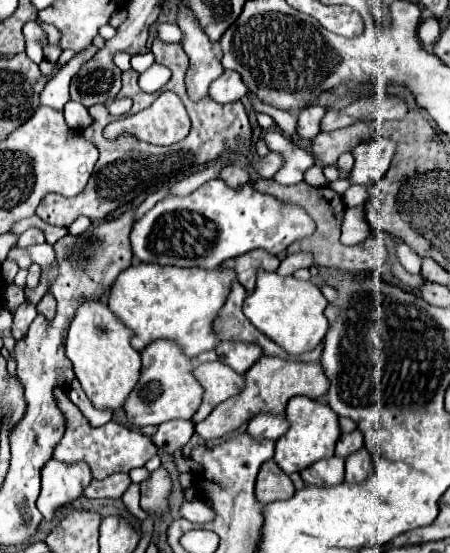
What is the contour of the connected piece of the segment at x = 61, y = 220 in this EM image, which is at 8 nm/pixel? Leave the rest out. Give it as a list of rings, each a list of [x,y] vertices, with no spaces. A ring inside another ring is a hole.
[[[155,38],[151,52],[155,54],[157,64],[163,64],[173,72],[171,80],[163,86],[163,90],[147,94],[137,84],[139,74],[135,70],[127,70],[127,72],[123,72],[123,96],[133,98],[131,112],[139,112],[139,110],[151,106],[153,100],[161,92],[165,92],[165,90],[175,92],[187,108],[187,114],[191,120],[189,134],[181,142],[175,142],[171,146],[153,146],[153,144],[137,140],[135,136],[129,136],[129,134],[121,134],[117,140],[105,140],[103,130],[113,118],[103,110],[105,106],[99,106],[99,104],[91,106],[89,114],[91,114],[93,122],[91,122],[91,126],[77,130],[77,134],[85,136],[85,140],[93,142],[99,150],[99,160],[95,164],[93,176],[89,178],[89,184],[85,186],[85,190],[75,198],[65,198],[65,196],[57,196],[57,194],[45,196],[45,200],[41,200],[41,204],[37,208],[37,216],[41,220],[45,220],[53,226],[65,226],[65,228],[81,214],[91,220],[103,220],[109,212],[113,212],[121,204],[133,200],[135,196],[143,194],[147,188],[159,186],[163,182],[169,182],[171,178],[179,178],[187,172],[193,172],[193,170],[205,166],[207,162],[223,156],[223,152],[227,154],[227,150],[237,152],[237,154],[247,152],[247,148],[251,144],[251,124],[247,120],[247,112],[245,112],[243,104],[241,102],[217,104],[211,98],[205,98],[199,102],[189,100],[189,96],[185,92],[185,82],[183,82],[187,66],[189,66],[189,58],[185,56],[183,46],[181,44],[167,44],[167,42],[161,42],[159,38]]]

